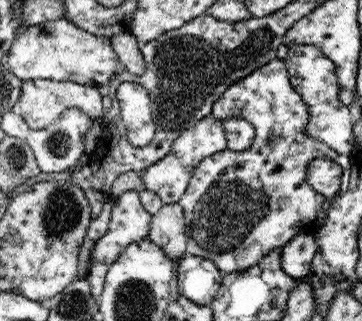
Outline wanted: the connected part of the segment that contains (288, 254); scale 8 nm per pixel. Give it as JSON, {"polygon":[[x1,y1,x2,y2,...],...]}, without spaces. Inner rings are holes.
{"polygon":[[314,235,294,236,280,252,281,268,295,279,309,275,310,264,317,254,318,244]]}

